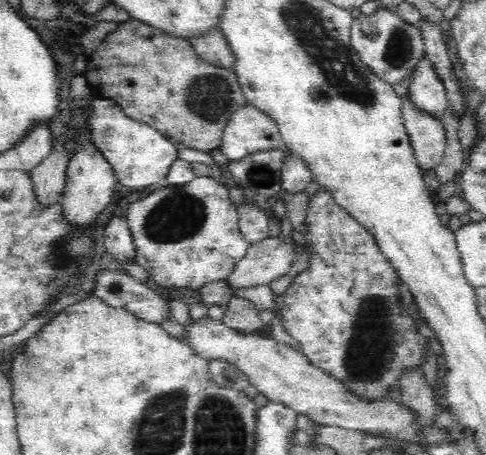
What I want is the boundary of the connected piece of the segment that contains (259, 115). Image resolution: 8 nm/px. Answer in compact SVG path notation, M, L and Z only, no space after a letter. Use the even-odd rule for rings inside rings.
M246 103L230 114L218 150L225 158L235 161L255 152L278 148L281 142L273 119L260 108Z

